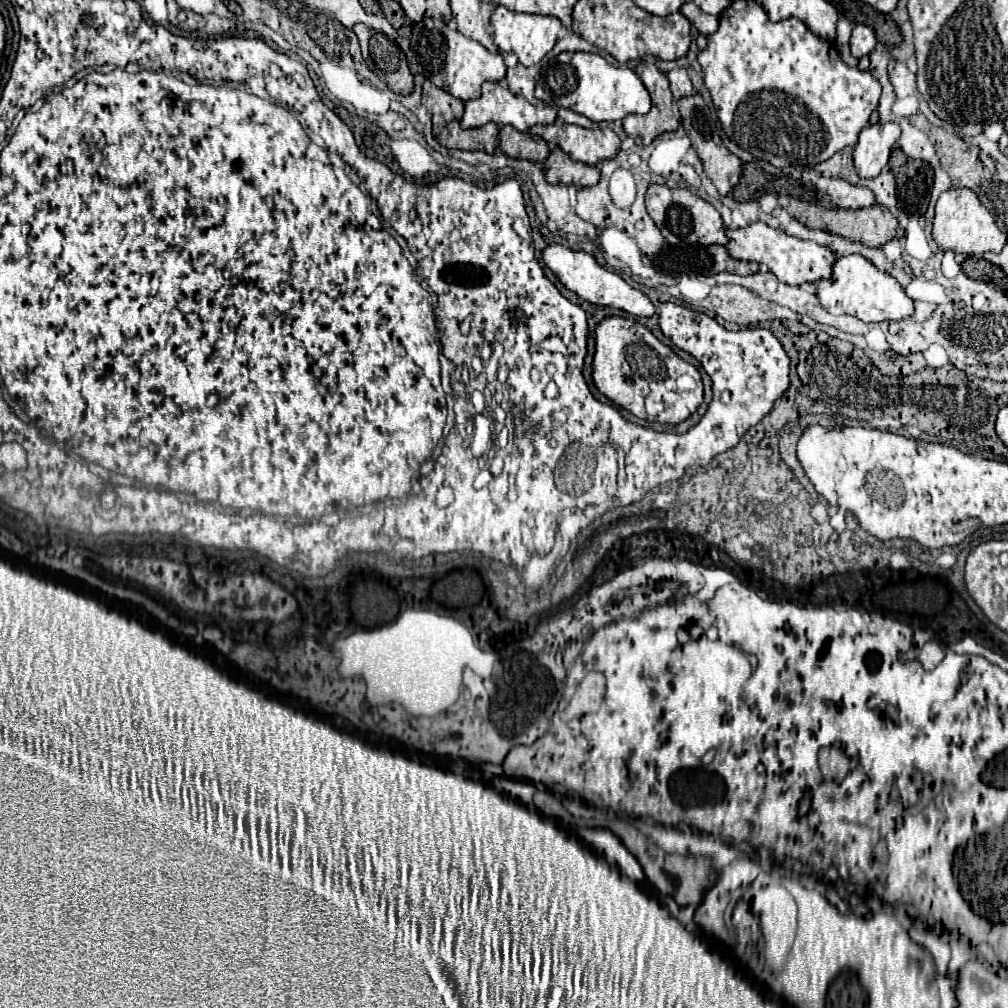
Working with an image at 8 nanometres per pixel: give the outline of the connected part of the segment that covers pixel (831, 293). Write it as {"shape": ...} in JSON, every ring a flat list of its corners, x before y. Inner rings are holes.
{"shape":[[847,255,839,257,833,265,833,281,819,281,817,283,817,297,821,305,831,315,853,315,865,323,879,323,879,321,899,321,909,319,915,313,913,299,905,293,905,289,891,277,871,265,865,257]]}

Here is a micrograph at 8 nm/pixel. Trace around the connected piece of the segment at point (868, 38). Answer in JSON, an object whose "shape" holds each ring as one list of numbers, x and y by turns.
{"shape":[[855,25,853,27,853,33,851,33,851,53,855,57,863,57,863,55,869,55,875,45,877,45,877,35,873,31,873,27,867,27,867,25]]}

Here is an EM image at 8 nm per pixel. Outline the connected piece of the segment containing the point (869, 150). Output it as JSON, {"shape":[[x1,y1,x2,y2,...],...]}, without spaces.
{"shape":[[875,123,859,133,859,143,853,151,853,163,859,177,877,177,883,171,893,145,899,141,899,133,899,123]]}

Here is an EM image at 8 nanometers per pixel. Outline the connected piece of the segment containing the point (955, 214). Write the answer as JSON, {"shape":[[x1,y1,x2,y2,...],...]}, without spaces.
{"shape":[[949,189,941,193,935,207,933,237,943,251,951,249,955,253,965,253,967,256,981,256,987,251,999,253,1007,243,1007,235,997,227,993,215,979,201,979,197,971,193,971,189]]}

